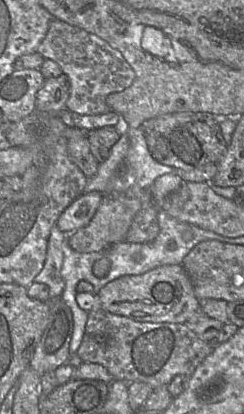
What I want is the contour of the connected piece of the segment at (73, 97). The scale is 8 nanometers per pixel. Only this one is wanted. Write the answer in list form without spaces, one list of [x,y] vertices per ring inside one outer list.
[[[53,18],[48,32],[38,47],[45,58],[55,61],[70,82],[66,108],[77,115],[100,115],[113,111],[106,103],[109,94],[129,88],[135,72],[123,55],[105,40],[75,25]]]

